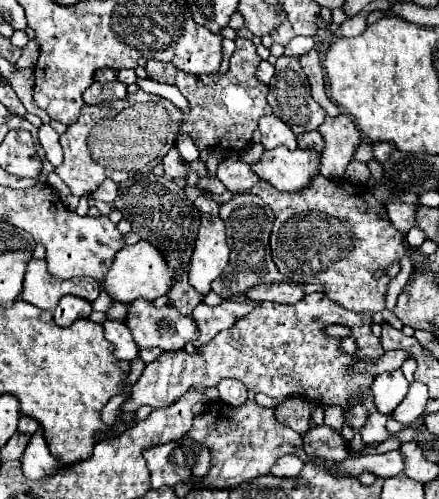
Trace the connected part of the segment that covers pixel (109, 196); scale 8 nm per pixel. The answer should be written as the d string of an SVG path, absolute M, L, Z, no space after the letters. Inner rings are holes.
M104 181L104 183L96 189L96 193L94 193L92 197L94 197L94 199L100 199L100 201L106 201L106 203L114 203L116 193L118 193L118 185L112 183L112 181Z

